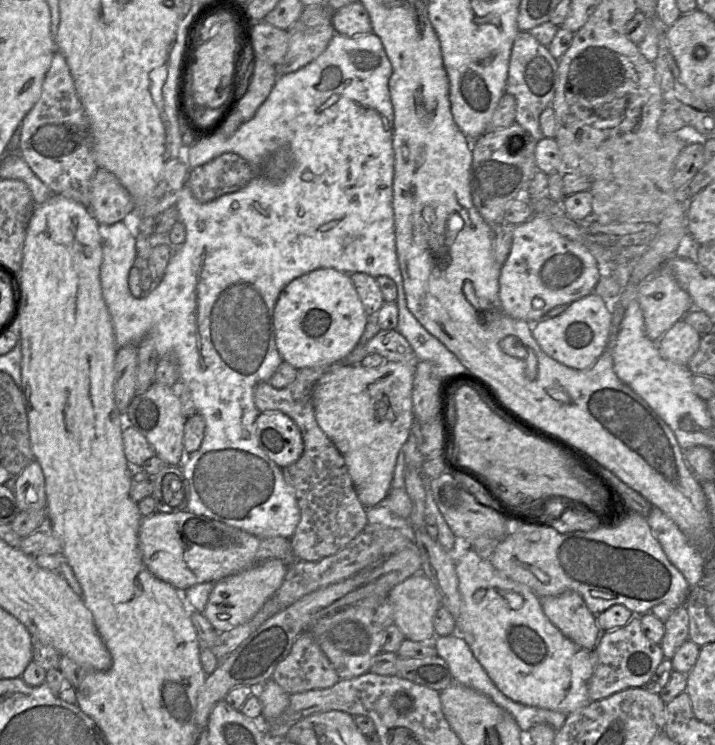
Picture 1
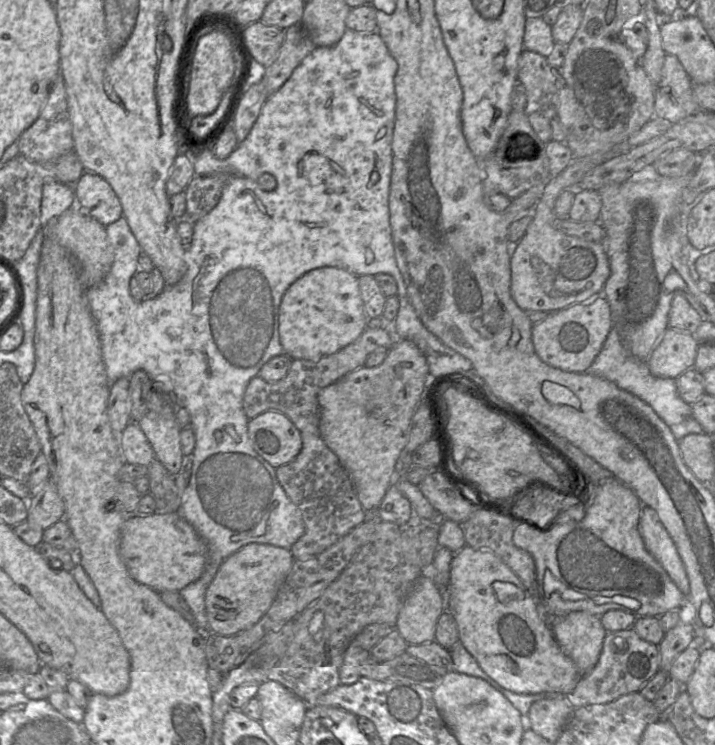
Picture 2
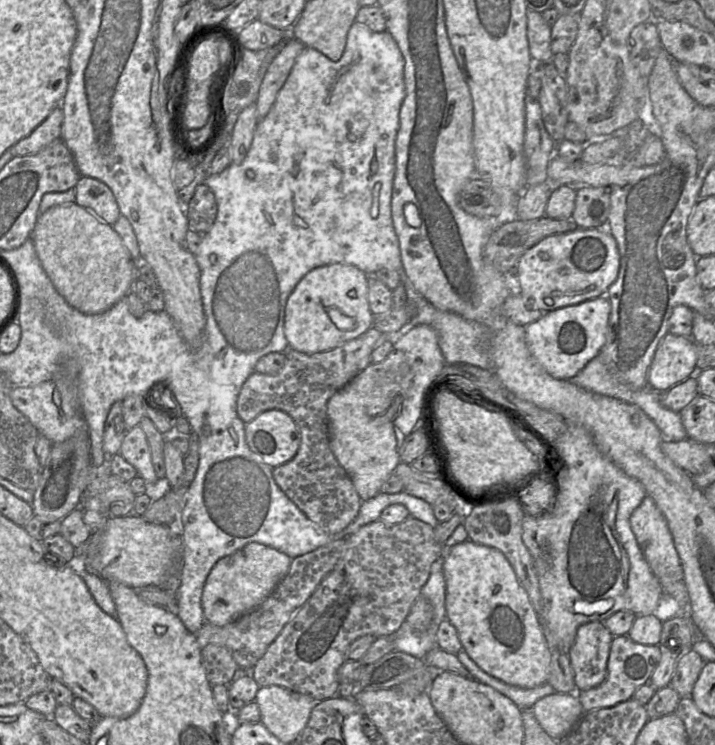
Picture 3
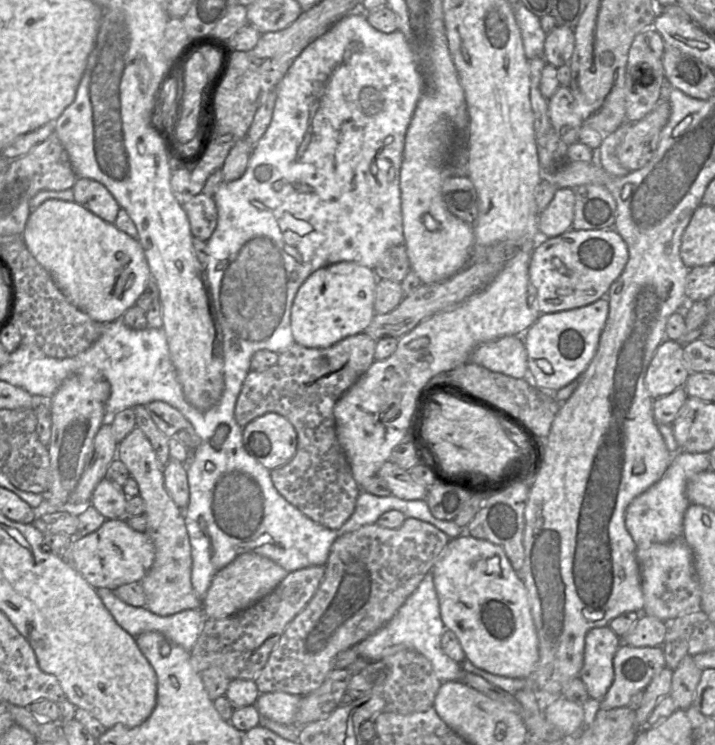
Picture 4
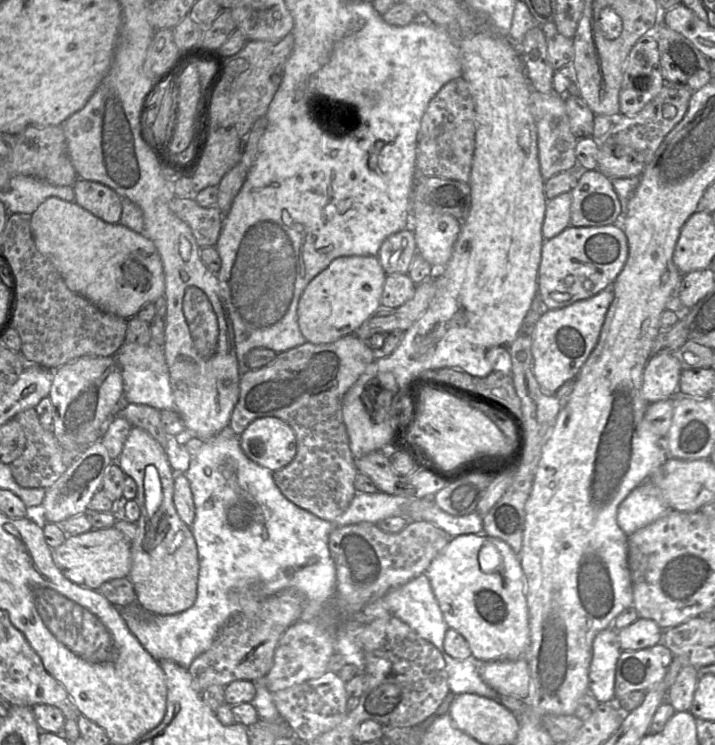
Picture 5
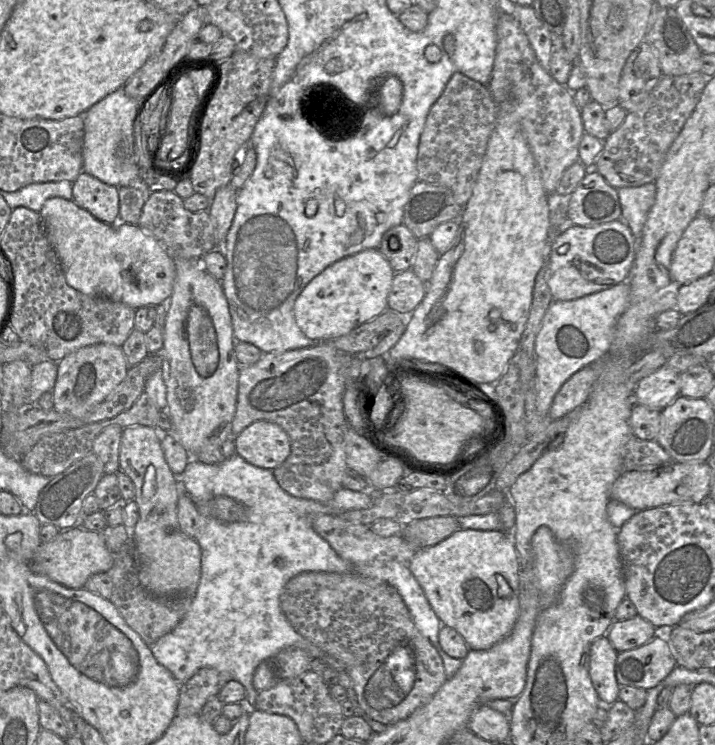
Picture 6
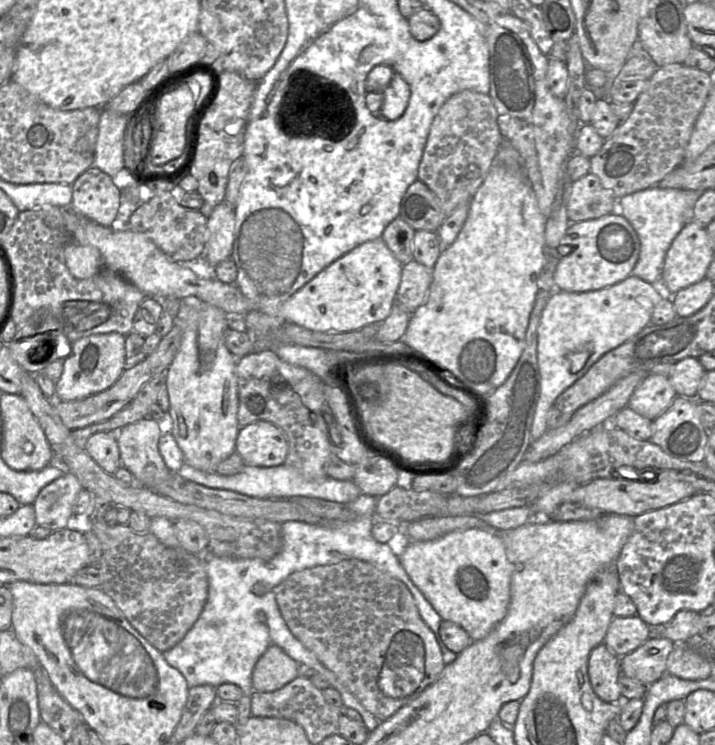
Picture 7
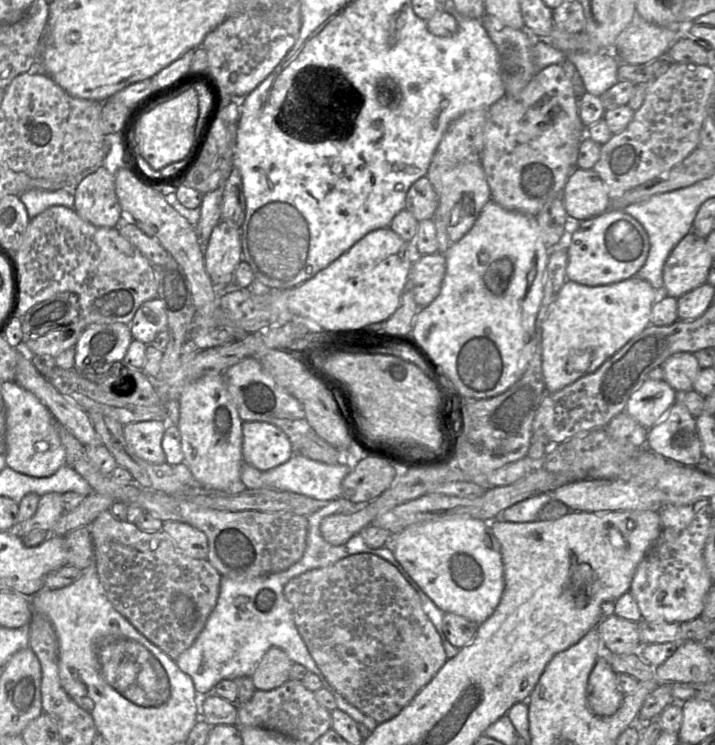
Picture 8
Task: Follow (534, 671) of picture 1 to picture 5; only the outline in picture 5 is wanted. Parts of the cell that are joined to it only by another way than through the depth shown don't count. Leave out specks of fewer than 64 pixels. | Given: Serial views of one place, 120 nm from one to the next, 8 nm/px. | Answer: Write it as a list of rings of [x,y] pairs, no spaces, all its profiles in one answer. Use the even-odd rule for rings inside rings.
[[[463,534],[455,537],[450,536],[450,541],[445,548],[433,559],[429,567],[423,573],[431,585],[433,594],[438,602],[443,618],[448,627],[458,632],[468,643],[471,658],[477,663],[484,663],[498,660],[515,660],[525,656],[530,644],[529,612],[525,596],[525,576],[522,571],[518,555],[503,540],[481,534]]]

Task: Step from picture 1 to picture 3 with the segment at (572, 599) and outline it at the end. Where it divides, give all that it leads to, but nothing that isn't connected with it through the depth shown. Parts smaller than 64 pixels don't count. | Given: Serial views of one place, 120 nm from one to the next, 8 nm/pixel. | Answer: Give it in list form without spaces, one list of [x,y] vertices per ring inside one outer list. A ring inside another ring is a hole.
[[[592,621],[578,627],[569,648],[576,691],[597,687],[606,679],[613,637],[602,621]]]

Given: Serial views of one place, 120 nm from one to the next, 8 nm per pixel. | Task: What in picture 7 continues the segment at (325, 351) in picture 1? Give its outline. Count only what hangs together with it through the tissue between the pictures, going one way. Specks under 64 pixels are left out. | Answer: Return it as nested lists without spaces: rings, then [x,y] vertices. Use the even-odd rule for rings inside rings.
[[[381,238],[366,241],[332,262],[281,307],[281,317],[308,330],[341,333],[382,323],[391,313],[403,265]]]

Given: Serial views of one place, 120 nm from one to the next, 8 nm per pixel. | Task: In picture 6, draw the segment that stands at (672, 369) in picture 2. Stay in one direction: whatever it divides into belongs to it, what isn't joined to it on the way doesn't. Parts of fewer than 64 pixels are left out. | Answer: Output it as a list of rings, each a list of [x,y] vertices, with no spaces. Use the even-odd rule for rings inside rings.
[[[666,365],[643,377],[633,391],[634,403],[662,410],[679,395],[679,373]]]

